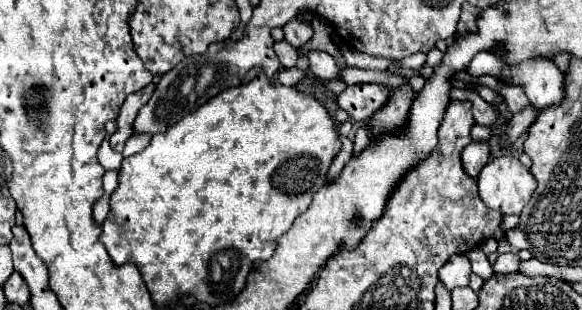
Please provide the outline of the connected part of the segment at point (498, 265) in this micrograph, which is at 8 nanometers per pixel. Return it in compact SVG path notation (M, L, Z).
M503 253L497 257L493 269L495 273L517 273L521 265L521 259L517 253Z

